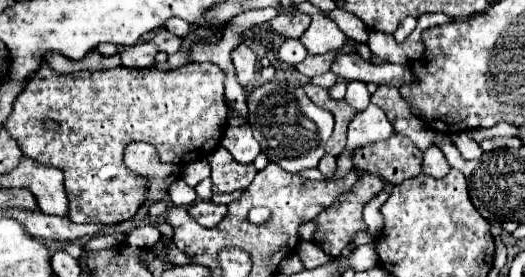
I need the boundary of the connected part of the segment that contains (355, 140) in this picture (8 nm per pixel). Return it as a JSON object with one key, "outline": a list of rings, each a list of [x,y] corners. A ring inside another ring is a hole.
{"outline":[[[369,104],[363,112],[357,112],[355,118],[351,120],[351,124],[349,124],[347,146],[339,154],[335,178],[345,176],[347,172],[351,172],[351,168],[353,168],[351,156],[353,156],[355,148],[361,148],[361,146],[367,146],[367,144],[373,144],[373,142],[387,140],[393,132],[395,130],[393,130],[391,122],[387,120],[385,112],[379,106]]]}

